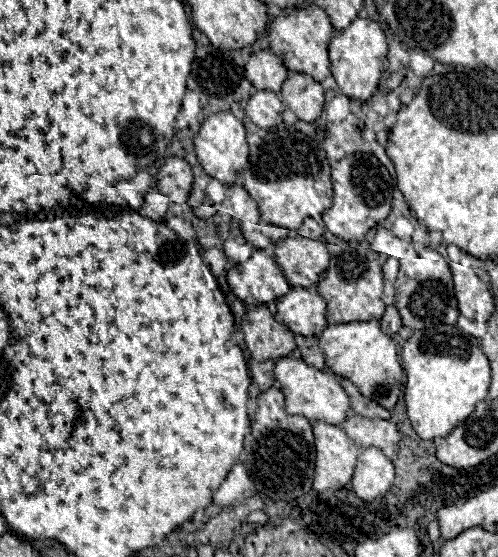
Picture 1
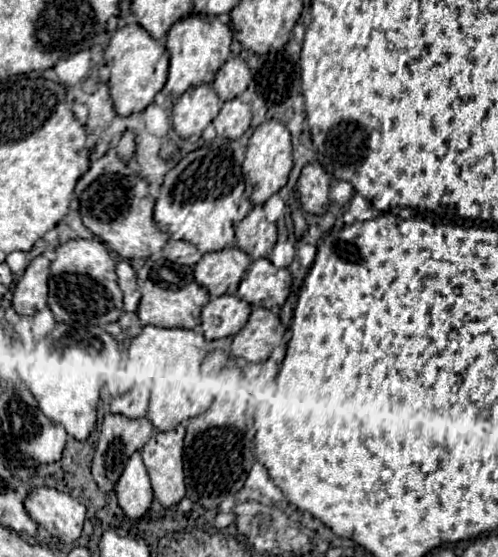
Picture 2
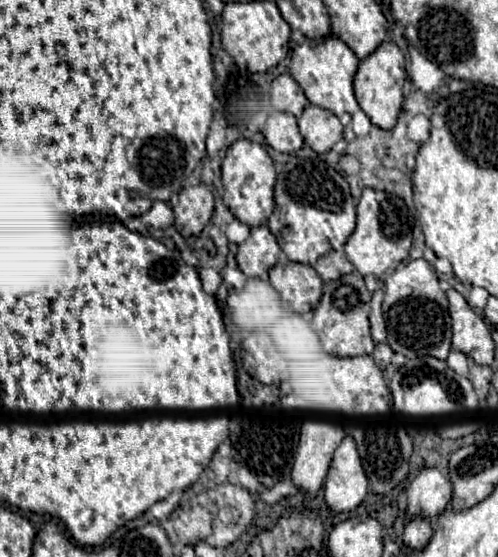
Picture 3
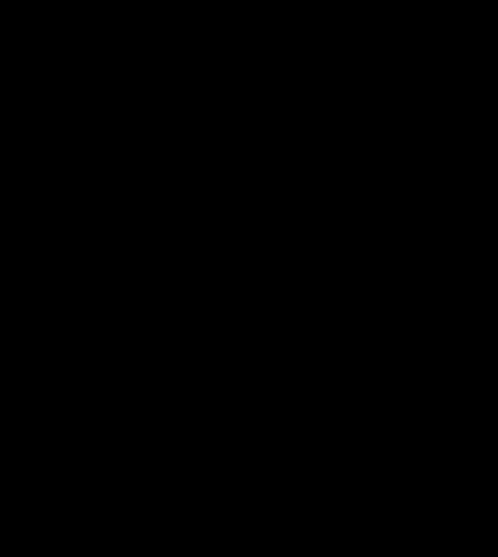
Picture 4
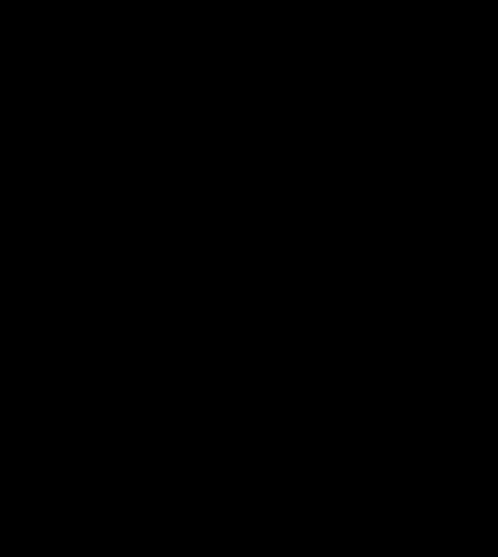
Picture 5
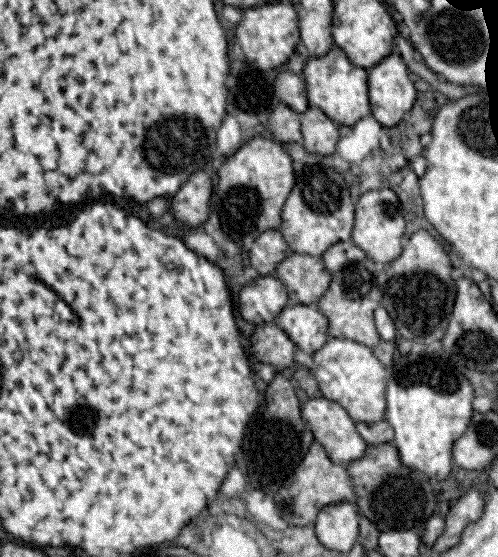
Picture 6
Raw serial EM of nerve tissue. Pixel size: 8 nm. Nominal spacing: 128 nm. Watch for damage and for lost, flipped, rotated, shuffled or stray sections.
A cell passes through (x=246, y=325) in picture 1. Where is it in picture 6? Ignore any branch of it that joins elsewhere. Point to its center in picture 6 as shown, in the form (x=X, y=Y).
(x=270, y=345)

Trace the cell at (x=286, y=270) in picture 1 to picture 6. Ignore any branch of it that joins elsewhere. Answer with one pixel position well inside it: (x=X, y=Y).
(x=307, y=279)

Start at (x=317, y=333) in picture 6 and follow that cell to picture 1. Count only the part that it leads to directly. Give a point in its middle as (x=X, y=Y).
(x=303, y=312)

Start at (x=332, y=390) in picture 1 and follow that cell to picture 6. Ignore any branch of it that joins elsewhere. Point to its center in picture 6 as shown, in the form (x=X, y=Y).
(x=333, y=428)

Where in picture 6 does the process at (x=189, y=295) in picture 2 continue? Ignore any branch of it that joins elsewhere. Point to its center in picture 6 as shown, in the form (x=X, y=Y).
(x=350, y=304)

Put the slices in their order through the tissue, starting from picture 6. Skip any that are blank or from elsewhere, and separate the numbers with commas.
6, 3, 2, 1

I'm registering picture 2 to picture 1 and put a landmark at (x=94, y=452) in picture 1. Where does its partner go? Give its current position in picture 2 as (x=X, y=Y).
(x=411, y=445)

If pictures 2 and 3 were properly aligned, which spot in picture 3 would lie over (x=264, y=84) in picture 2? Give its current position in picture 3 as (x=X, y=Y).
(x=250, y=98)

